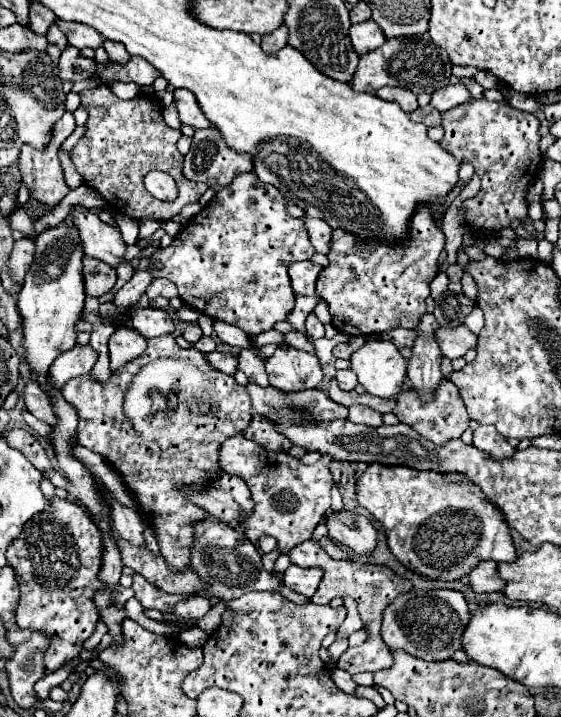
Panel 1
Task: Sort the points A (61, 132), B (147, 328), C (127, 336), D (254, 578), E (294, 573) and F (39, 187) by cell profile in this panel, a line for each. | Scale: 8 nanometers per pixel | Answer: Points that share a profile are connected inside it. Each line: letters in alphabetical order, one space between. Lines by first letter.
A F
B
C
D
E

